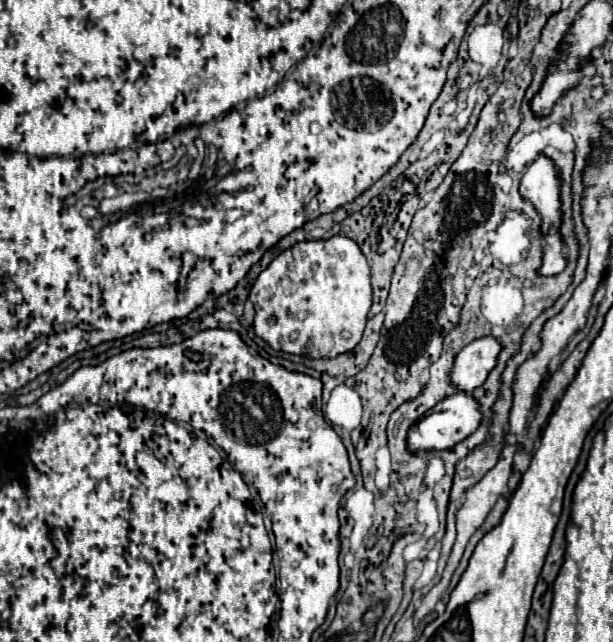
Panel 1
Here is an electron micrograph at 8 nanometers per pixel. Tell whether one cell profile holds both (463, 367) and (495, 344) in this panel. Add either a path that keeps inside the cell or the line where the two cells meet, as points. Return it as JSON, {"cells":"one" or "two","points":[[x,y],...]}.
{"cells":"one","points":[[468,351]]}

